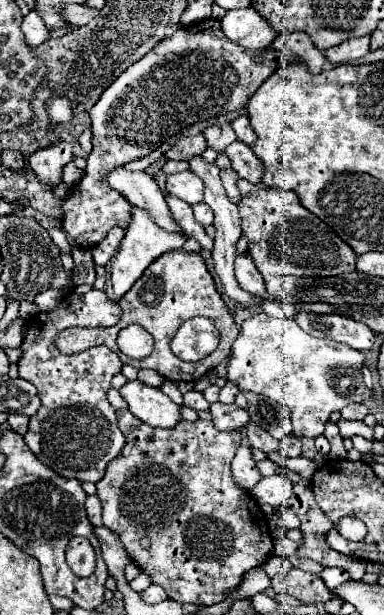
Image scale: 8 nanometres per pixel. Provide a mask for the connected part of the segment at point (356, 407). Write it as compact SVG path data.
M352 403L348 407L344 407L342 411L342 417L348 419L348 421L354 421L354 419L364 419L368 415L368 407L364 403Z

